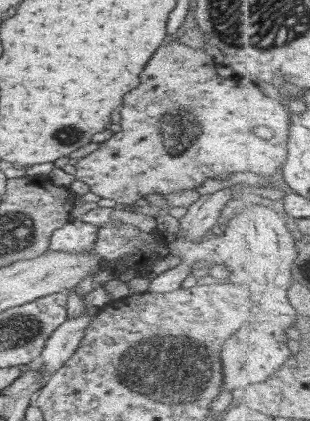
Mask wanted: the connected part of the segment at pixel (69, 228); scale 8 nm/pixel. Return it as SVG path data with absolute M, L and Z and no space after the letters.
M71 219L51 233L48 250L79 252L89 249L97 238L97 226Z

